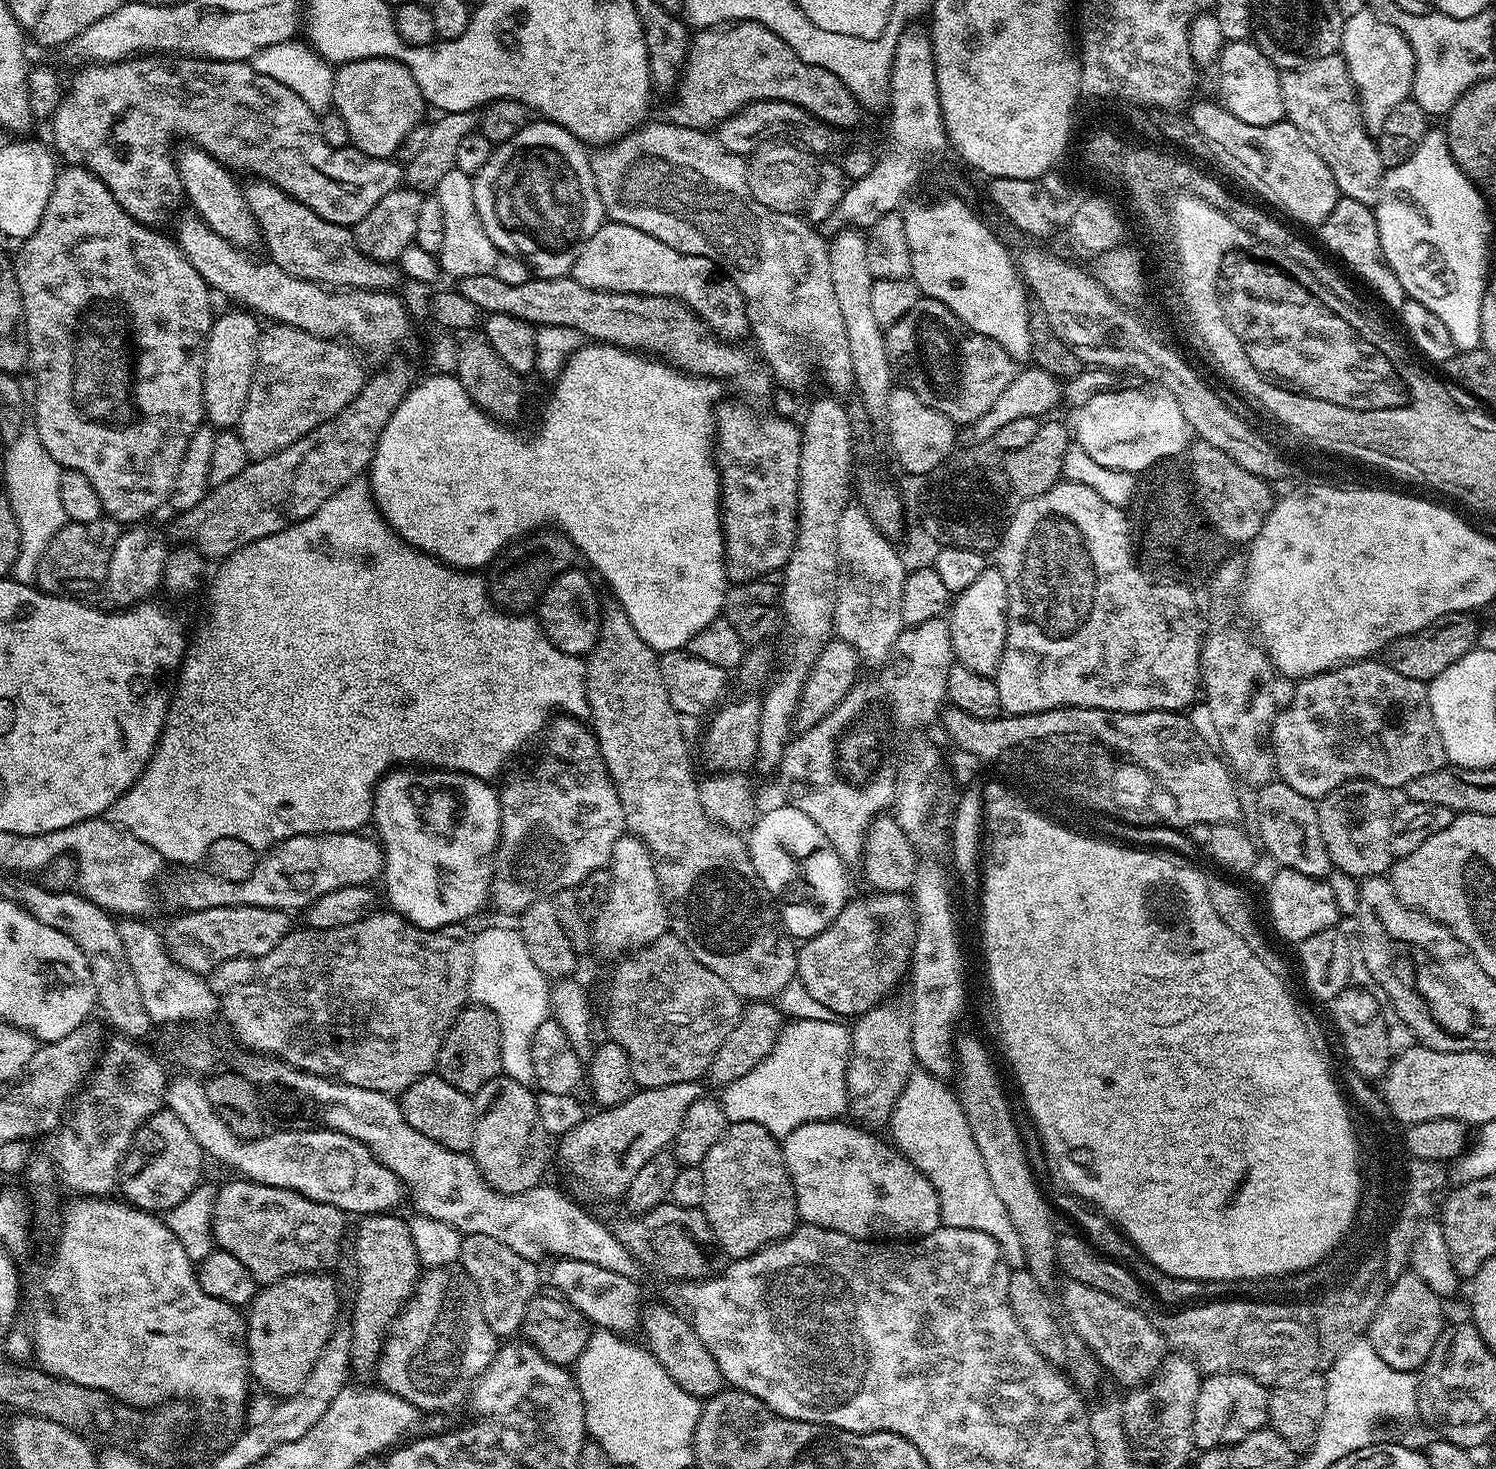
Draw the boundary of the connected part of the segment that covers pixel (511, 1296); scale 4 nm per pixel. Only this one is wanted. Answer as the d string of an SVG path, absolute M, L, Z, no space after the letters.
M487 1234L465 1235L458 1263L466 1270L466 1274L470 1274L470 1278L474 1278L474 1286L478 1286L482 1314L493 1334L498 1338L515 1337L520 1332L520 1323L526 1314L526 1302L530 1302L530 1298L534 1298L538 1291L532 1285L532 1271L537 1268L537 1265L533 1261L522 1258L522 1254L514 1254L510 1246L497 1242L495 1238L490 1238Z

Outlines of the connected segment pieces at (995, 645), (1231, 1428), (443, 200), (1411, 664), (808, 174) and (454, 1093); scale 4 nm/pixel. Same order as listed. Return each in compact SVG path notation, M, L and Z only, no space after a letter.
M985 566L971 586L955 593L947 617L952 654L955 663L974 670L974 674L995 677L1002 650L1006 646L1006 622L1008 621L1008 591L1006 578L999 567Z
M1219 1372L1204 1376L1200 1381L1198 1398L1194 1402L1192 1439L1197 1449L1235 1446L1258 1429L1268 1424L1269 1389L1254 1378L1237 1372Z
M450 166L434 190L442 206L442 215L446 217L446 239L442 241L442 250L438 253L440 271L445 277L456 276L457 281L474 274L492 274L498 255L494 242L490 242L490 234L486 234L486 226L482 226L482 218L478 218L472 182L473 177Z
M1452 613L1414 635L1400 636L1384 649L1383 663L1398 670L1398 674L1414 678L1416 681L1430 682L1477 645L1480 624L1474 619L1476 618L1469 613Z
M791 142L762 144L747 157L747 162L750 194L770 210L799 213L814 194L820 173L817 157Z
M429 1074L418 1078L405 1092L399 1093L400 1112L418 1130L418 1134L426 1134L438 1146L446 1146L446 1150L471 1153L474 1142L474 1126L476 1125L476 1106L469 1093L450 1086L439 1074Z

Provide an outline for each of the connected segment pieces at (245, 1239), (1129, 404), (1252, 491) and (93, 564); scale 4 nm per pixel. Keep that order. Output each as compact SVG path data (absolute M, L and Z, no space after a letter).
M243 1178L232 1179L236 1180L228 1180L224 1185L219 1185L219 1187L216 1188L216 1197L214 1198L214 1206L212 1207L212 1238L215 1247L219 1249L219 1251L225 1252L226 1254L234 1254L234 1258L238 1258L238 1262L242 1262L242 1266L246 1266L246 1270L250 1270L250 1274L254 1274L257 1285L260 1286L273 1284L282 1278L302 1272L328 1272L332 1270L332 1267L336 1264L336 1259L340 1256L340 1242L344 1238L345 1213L334 1206L330 1206L326 1202L314 1202L294 1190L275 1188L274 1186L266 1186L265 1184L255 1184L253 1180Z
M1149 383L1148 388L1123 388L1117 387L1111 392L1099 392L1094 394L1075 413L1076 432L1074 428L1074 440L1094 458L1101 466L1110 466L1114 470L1126 470L1127 472L1142 473L1152 464L1159 464L1169 458L1176 458L1180 451L1187 449L1190 444L1190 429L1186 418L1182 418L1182 410L1170 390L1159 388L1158 385Z
M1193 443L1190 448L1191 452L1192 476L1190 472L1190 480L1194 485L1195 499L1208 523L1229 545L1247 545L1262 530L1264 519L1272 510L1274 495L1272 496L1271 490L1268 489L1271 488L1269 481L1242 470L1238 462L1234 462L1231 457L1222 454L1222 450L1209 444Z
M101 518L94 522L66 522L50 546L42 554L36 571L35 587L52 596L88 598L91 592L100 592L106 582L106 570L110 566L110 554L118 542L122 528L111 518Z

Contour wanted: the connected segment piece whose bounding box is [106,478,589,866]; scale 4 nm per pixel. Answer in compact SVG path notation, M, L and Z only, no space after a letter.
M357 478L350 481L346 486L342 486L342 490L338 490L338 494L326 498L326 502L322 502L322 506L318 506L318 510L314 510L314 514L310 514L310 518L292 524L286 530L278 530L278 534L258 538L254 542L250 542L250 546L242 546L242 550L238 550L227 556L226 559L219 561L217 568L220 569L217 570L216 577L213 578L212 585L208 588L208 613L205 614L204 621L201 622L196 636L194 632L194 639L185 651L184 662L180 666L178 687L173 691L172 705L168 707L166 722L162 726L162 734L158 738L154 754L150 758L146 770L142 770L139 778L108 807L106 813L107 819L111 820L113 824L119 824L130 834L134 834L134 838L146 842L146 846L154 846L154 850L163 854L165 861L172 863L173 860L176 864L184 864L180 866L199 865L196 863L203 856L205 859L211 853L212 844L218 842L218 838L234 838L251 848L267 850L273 848L275 844L281 844L282 841L291 836L310 836L330 832L360 832L363 829L363 824L367 825L372 819L372 799L376 793L376 787L380 784L380 778L393 766L416 765L433 770L465 772L478 777L480 780L492 782L495 781L495 776L507 766L511 756L518 755L536 735L539 737L547 729L554 714L561 712L569 718L584 718L589 715L588 695L586 694L587 663L581 657L571 656L558 650L558 646L554 646L550 642L550 638L546 638L544 629L540 627L539 623L533 617L531 620L531 615L513 614L504 611L503 608L497 608L492 603L492 597L488 594L488 585L483 575L473 574L468 570L451 568L449 564L435 560L432 556L419 552L412 545L405 544L404 539L384 520L384 516L372 498L372 486L367 479Z

